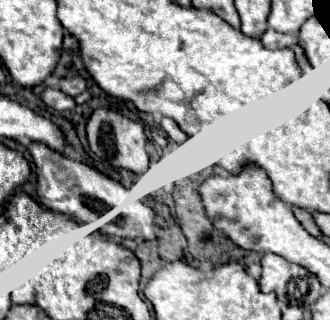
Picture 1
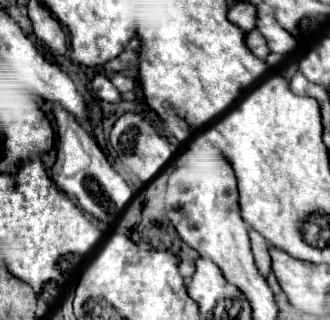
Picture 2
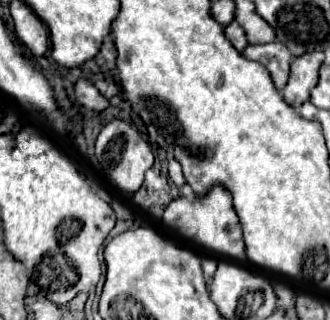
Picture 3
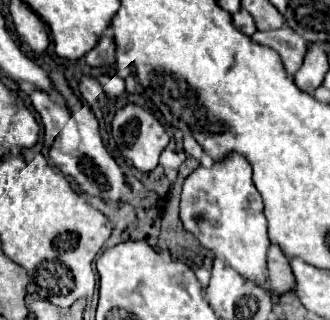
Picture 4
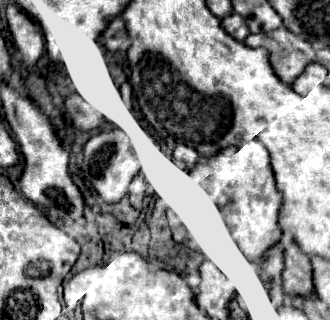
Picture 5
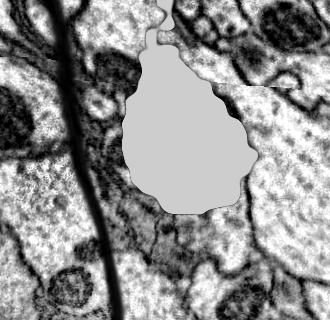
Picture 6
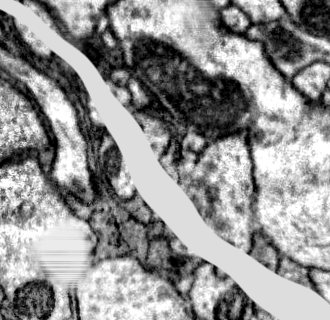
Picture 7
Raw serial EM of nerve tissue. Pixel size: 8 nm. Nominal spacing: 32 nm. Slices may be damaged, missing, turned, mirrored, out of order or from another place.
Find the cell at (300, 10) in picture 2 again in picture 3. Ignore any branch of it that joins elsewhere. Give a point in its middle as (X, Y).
(303, 22)

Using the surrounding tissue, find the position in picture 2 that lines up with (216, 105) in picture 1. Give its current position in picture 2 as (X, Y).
(226, 131)

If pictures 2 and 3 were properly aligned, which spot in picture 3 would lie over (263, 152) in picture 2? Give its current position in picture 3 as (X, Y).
(265, 180)

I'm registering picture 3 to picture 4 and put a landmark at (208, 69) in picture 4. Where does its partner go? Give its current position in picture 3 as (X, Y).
(194, 86)

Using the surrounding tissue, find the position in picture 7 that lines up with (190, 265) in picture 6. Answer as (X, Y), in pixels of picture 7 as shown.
(188, 270)

